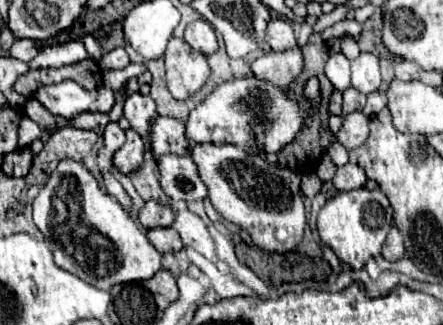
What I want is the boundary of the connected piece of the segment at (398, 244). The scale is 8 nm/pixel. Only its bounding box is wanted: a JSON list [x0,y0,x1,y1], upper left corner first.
[382,225,404,261]

